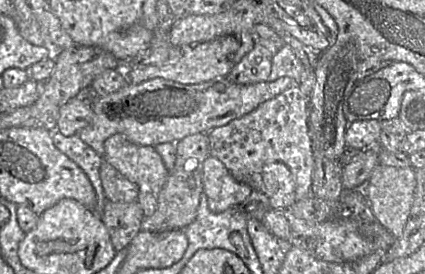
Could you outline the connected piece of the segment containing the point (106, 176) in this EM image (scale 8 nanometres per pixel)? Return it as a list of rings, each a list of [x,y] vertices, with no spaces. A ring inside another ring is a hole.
[[[102,162],[99,177],[105,202],[129,203],[137,199],[139,189],[107,162]]]

